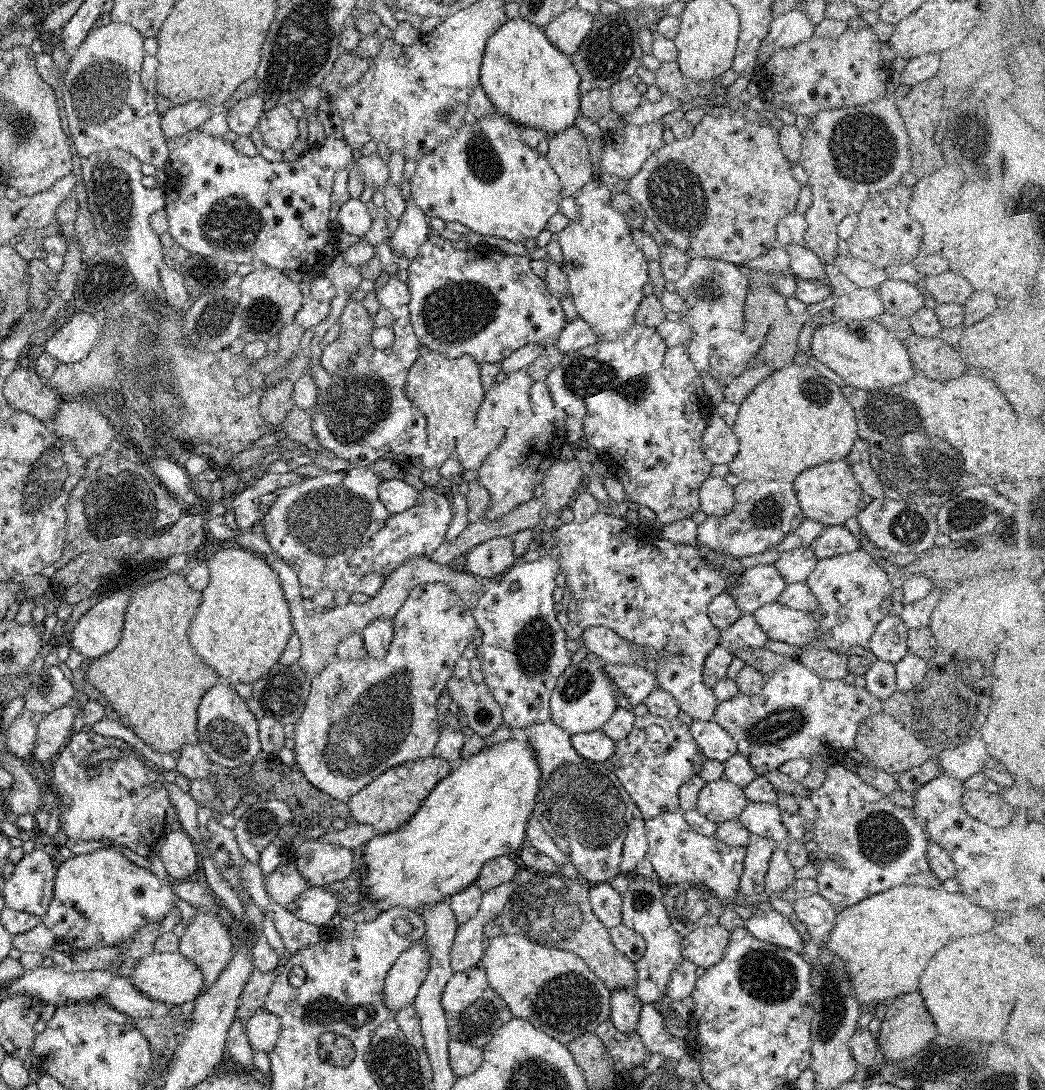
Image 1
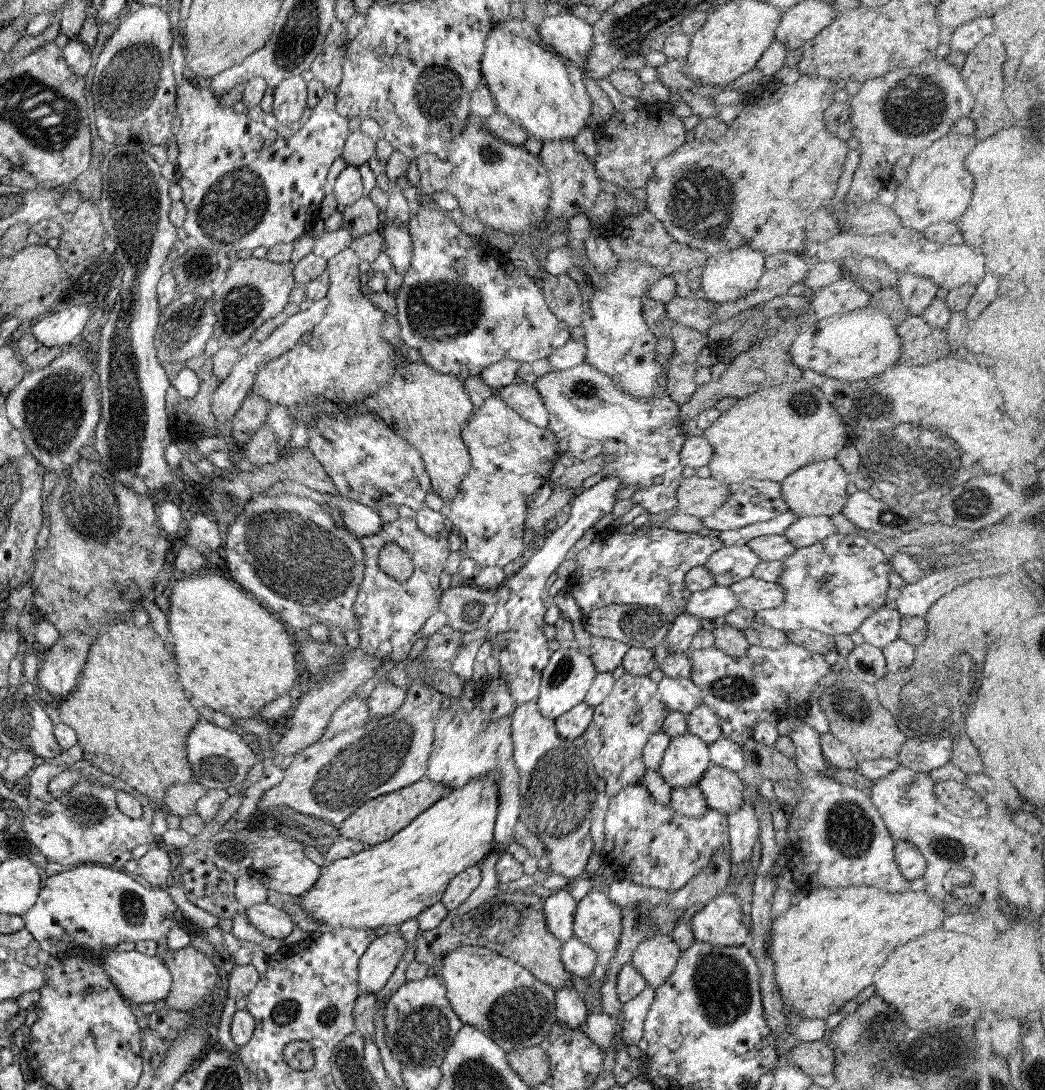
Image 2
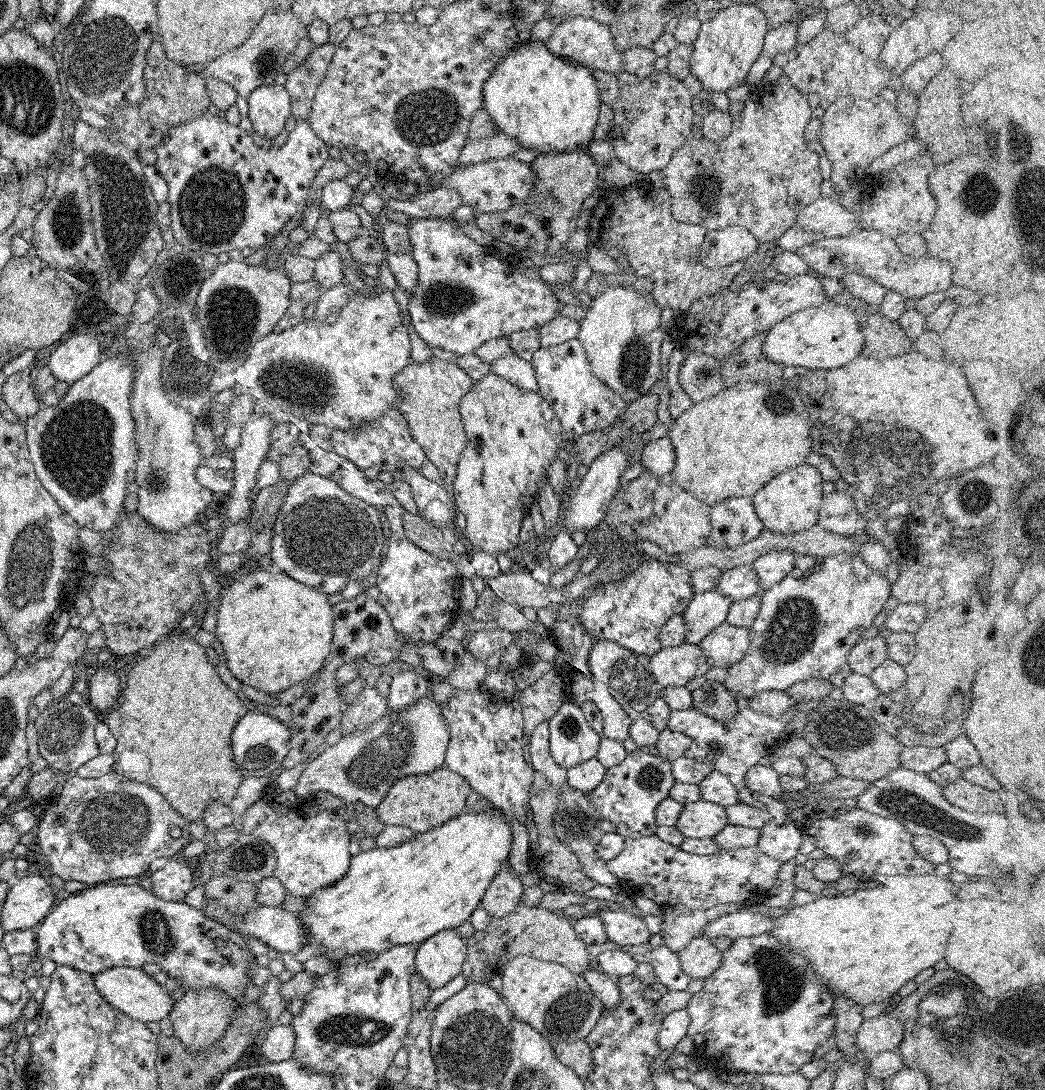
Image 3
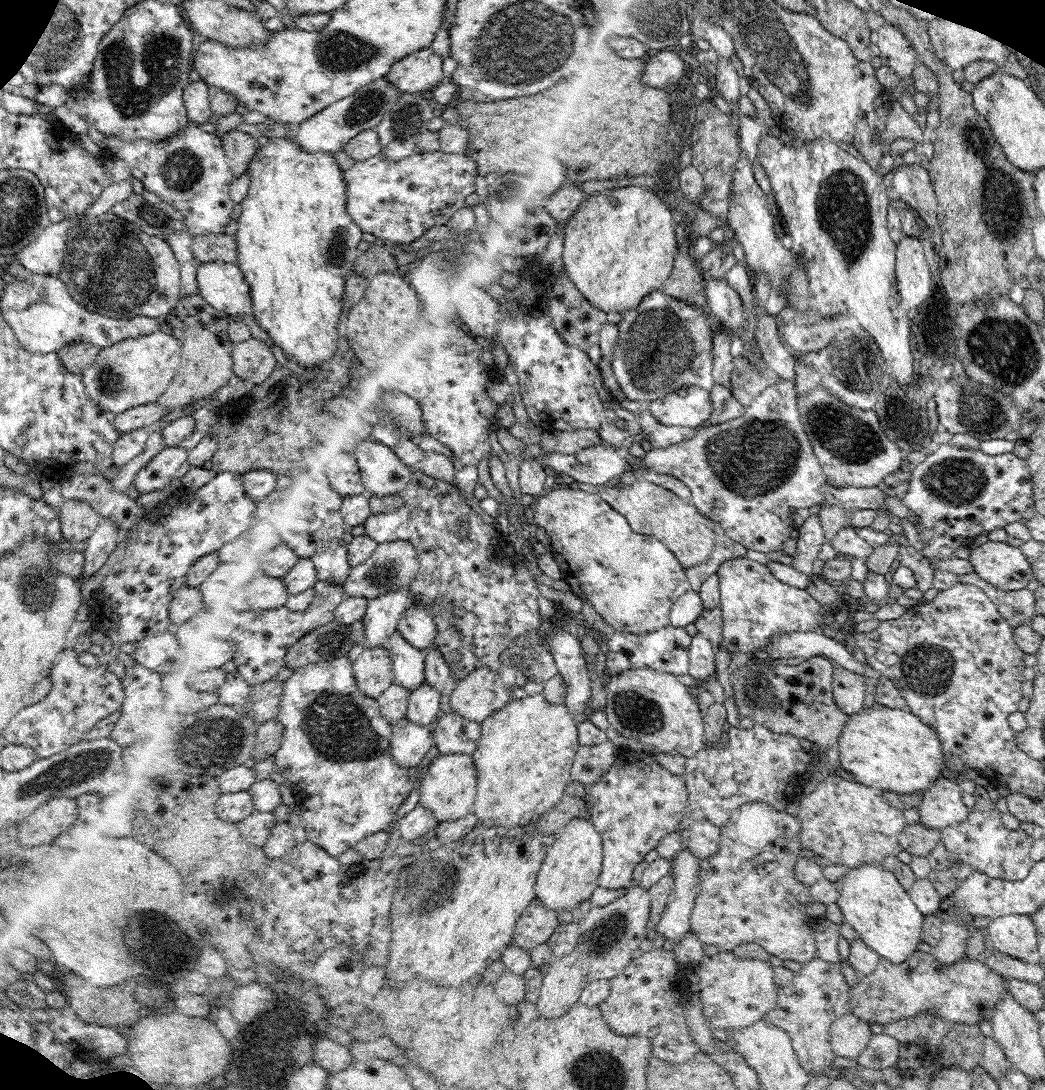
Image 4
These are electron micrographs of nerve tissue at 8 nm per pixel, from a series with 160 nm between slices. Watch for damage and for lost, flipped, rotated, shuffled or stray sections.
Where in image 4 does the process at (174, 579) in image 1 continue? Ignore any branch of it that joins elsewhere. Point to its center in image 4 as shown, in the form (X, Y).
(588, 110)

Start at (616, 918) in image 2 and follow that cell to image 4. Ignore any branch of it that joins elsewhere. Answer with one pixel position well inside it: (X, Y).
(162, 468)

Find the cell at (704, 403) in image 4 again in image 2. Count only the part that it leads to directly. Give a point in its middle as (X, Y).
(361, 520)

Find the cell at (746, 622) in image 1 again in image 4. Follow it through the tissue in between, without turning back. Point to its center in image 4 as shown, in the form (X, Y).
(382, 613)

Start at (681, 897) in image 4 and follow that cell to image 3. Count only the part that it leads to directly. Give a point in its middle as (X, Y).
(824, 216)

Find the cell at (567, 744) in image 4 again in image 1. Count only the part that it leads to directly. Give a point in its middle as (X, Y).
(796, 418)

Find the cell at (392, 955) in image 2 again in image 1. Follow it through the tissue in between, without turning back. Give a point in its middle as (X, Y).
(404, 978)

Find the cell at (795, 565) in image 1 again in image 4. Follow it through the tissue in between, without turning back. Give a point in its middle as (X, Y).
(422, 707)

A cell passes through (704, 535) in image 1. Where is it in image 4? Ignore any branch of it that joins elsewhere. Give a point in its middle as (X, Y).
(452, 734)

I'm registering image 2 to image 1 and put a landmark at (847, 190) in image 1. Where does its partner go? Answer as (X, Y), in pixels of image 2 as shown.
(892, 152)

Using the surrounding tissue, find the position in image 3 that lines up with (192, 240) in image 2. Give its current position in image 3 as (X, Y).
(178, 239)

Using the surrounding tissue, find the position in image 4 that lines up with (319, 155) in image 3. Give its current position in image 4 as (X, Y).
(939, 583)

